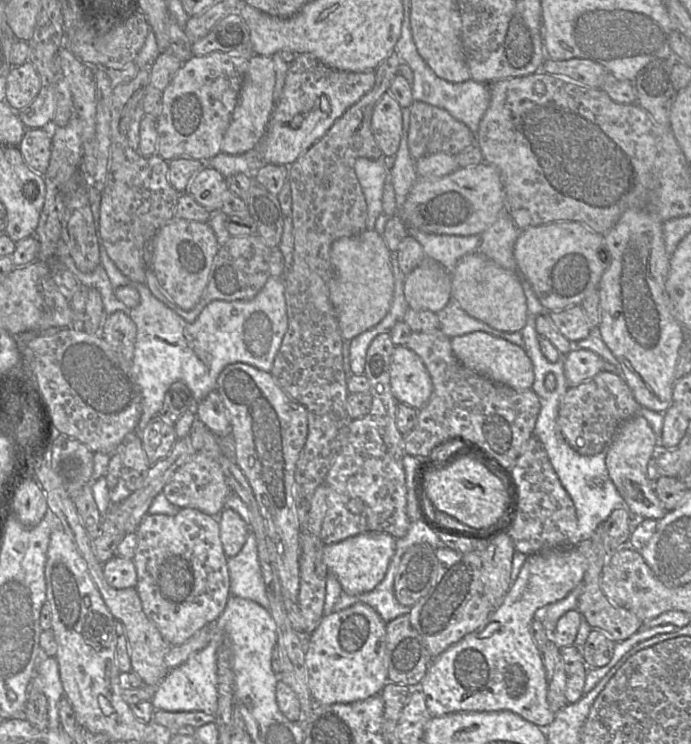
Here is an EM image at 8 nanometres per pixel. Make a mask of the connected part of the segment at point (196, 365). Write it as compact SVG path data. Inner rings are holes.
M101 238L99 251L101 263L90 273L80 271L68 253L60 253L55 262L60 263L61 269L71 271L83 286L95 288L99 291L106 315L110 315L116 311L122 311L136 324L137 330L133 367L137 383L140 385L142 392L142 413L133 433L134 435L140 437L140 432L146 427L149 421L159 413L166 392L170 386L178 380L186 383L192 392L194 400L196 403L199 403L210 392L217 390L218 376L222 370L230 364L246 363L264 372L270 372L272 370L275 357L288 328L283 277L270 275L263 288L250 300L214 300L204 307L194 322L189 323L158 300L146 284L133 281L123 275L109 257L105 247L101 245ZM120 286L131 286L137 289L140 294L140 303L138 306L130 308L115 297L114 289Z

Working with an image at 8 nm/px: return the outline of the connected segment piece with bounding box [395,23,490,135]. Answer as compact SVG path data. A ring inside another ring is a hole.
M410 23L409 26L404 28L402 40L397 40L395 51L402 62L406 63L413 72L413 100L446 110L453 118L465 124L470 131L476 135L480 121L490 103L489 84L481 84L472 79L461 83L451 83L435 75L433 70L426 64L417 51L412 37Z

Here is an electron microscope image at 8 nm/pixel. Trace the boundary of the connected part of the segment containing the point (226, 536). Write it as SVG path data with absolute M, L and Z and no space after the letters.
M224 508L217 516L220 526L220 539L227 558L236 556L243 548L250 526L230 508Z

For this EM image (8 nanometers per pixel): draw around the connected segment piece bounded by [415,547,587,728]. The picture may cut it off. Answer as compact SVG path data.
M576 547L552 549L529 555L517 579L489 618L477 630L465 635L433 658L425 677L419 686L415 687L424 693L432 717L462 711L509 710L539 728L548 727L555 718L555 712L551 710L547 701L546 672L542 654L531 635L531 623L537 610L565 598L582 583L586 570L587 560Z

